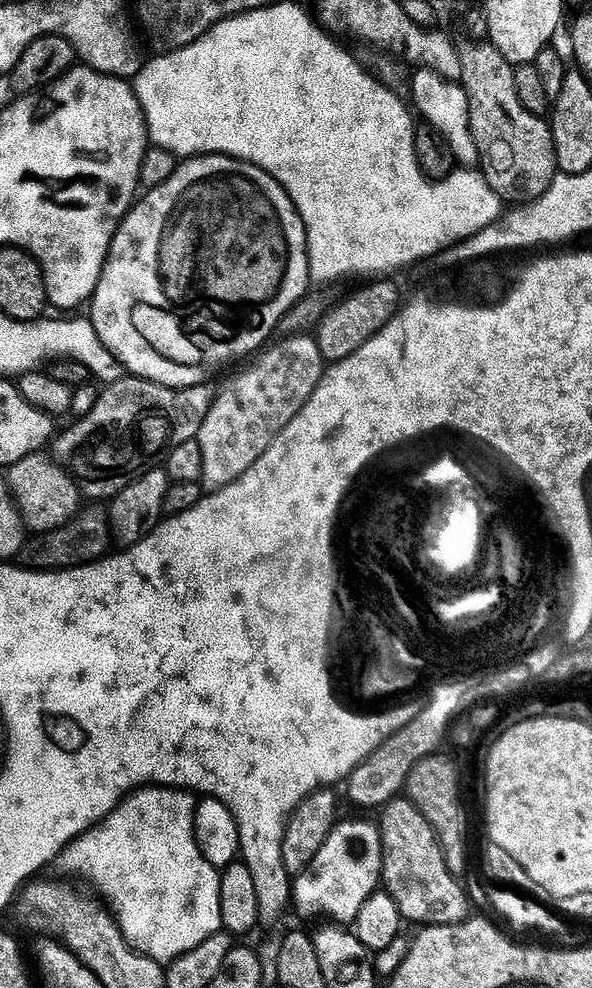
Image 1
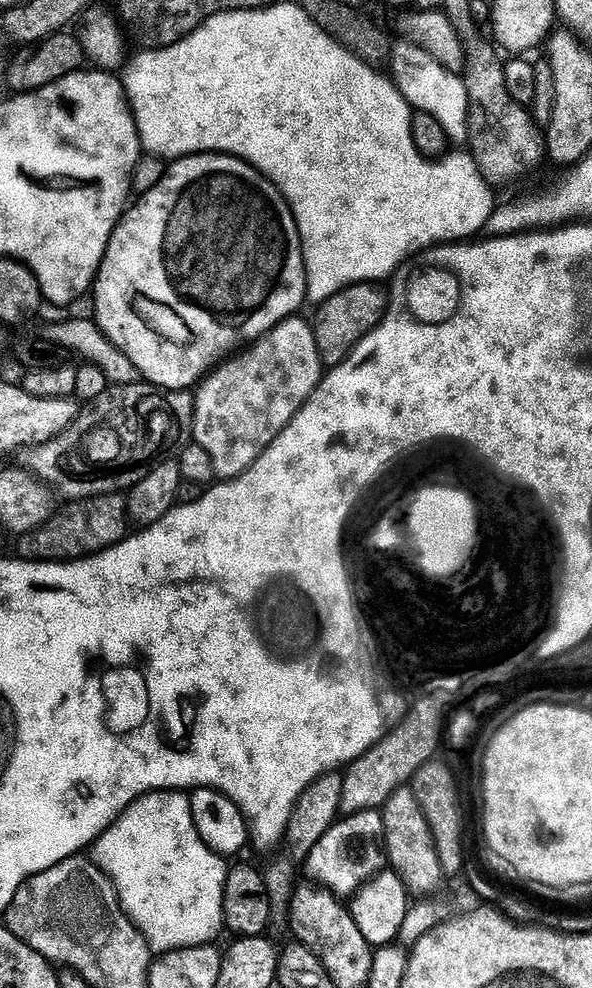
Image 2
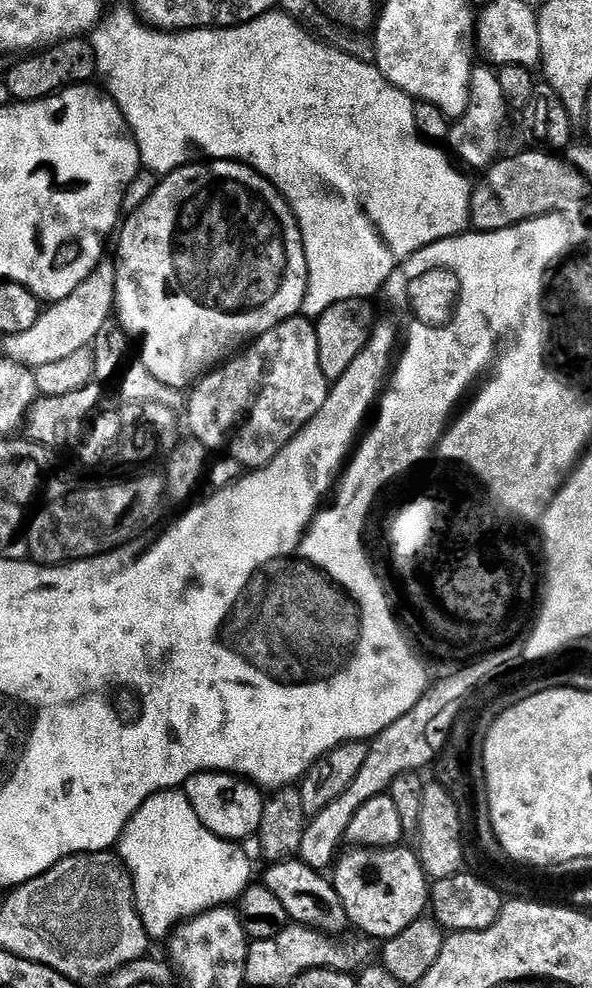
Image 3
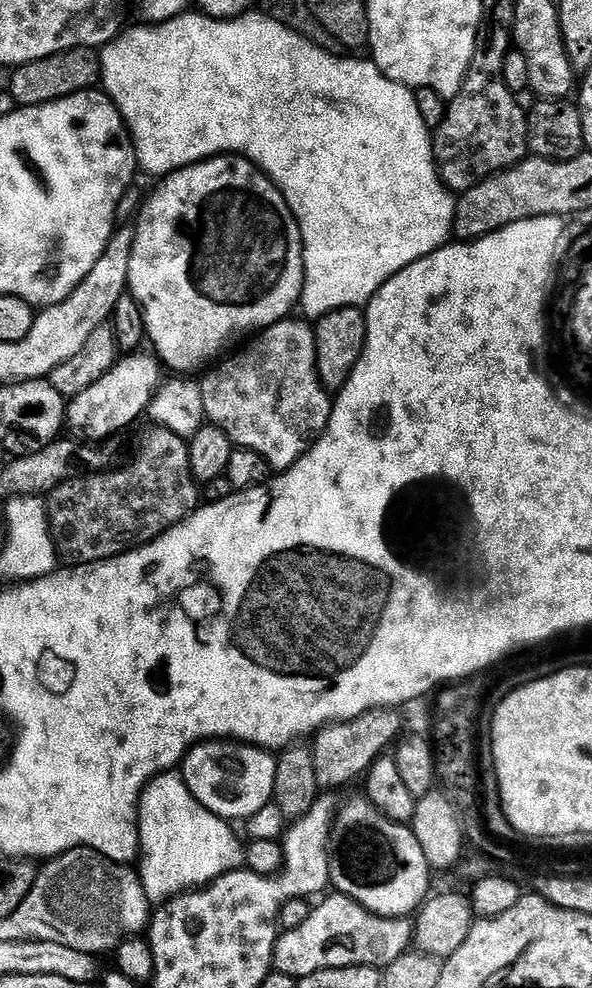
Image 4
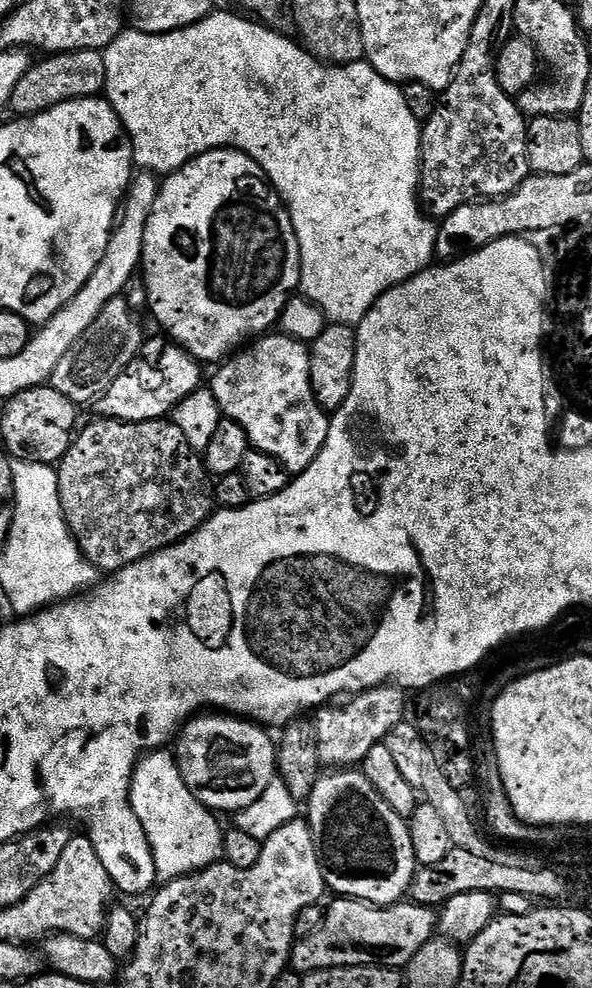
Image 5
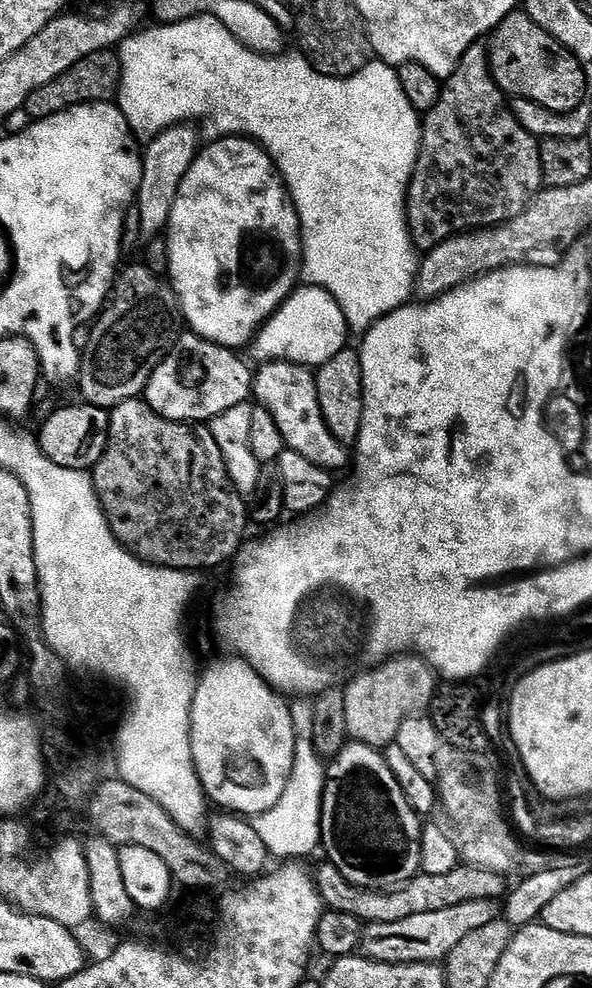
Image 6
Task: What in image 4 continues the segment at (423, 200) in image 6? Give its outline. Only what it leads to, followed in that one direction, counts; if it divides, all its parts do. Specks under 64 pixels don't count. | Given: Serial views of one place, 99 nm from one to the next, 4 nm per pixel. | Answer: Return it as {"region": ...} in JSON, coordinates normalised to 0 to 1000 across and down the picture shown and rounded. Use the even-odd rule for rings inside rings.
{"region":[[[807,30],[801,59],[791,68],[784,85],[772,97],[755,102],[757,114],[743,127],[735,127],[730,156],[736,159],[736,173],[750,189],[770,196],[782,196],[814,182],[867,170],[894,157],[892,113],[877,105],[873,94],[861,92],[851,82],[851,60],[861,52],[861,41],[851,36],[831,36],[831,32]]]}

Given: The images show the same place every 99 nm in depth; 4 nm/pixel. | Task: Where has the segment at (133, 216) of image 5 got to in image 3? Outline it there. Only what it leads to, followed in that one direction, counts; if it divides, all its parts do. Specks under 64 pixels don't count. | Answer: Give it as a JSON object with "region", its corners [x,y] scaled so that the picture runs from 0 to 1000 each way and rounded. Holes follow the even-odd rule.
{"region":[[[176,265],[140,283],[110,304],[83,307],[47,337],[46,372],[56,374],[117,362],[118,358],[150,351],[172,328],[191,323],[196,307],[196,277],[188,266]]]}

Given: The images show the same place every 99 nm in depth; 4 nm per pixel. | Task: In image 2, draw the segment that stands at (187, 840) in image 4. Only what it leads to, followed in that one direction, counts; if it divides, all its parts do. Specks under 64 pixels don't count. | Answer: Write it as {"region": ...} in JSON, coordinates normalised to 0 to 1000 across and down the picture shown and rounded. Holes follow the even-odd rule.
{"region":[[[196,830],[162,850],[154,869],[193,893],[209,924],[233,925],[230,939],[247,949],[258,965],[275,966],[302,960],[356,956],[370,943],[380,942],[378,902],[389,882],[380,867],[358,863],[358,870],[203,870],[203,834]]]}

